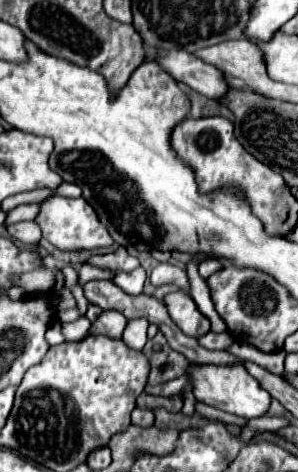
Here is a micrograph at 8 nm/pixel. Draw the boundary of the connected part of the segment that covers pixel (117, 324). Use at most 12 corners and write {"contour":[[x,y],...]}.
{"contour":[[114,310],[102,312],[88,334],[122,338],[126,318]]}

